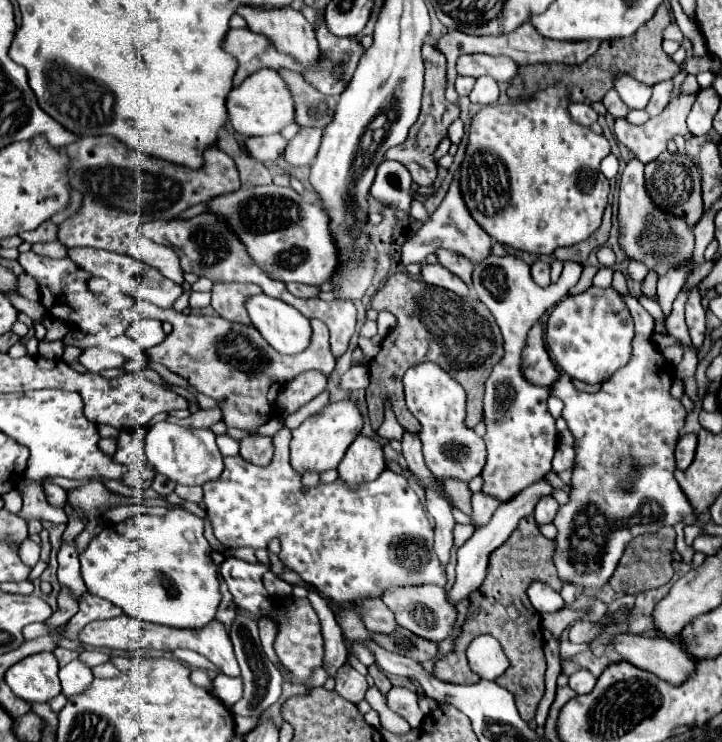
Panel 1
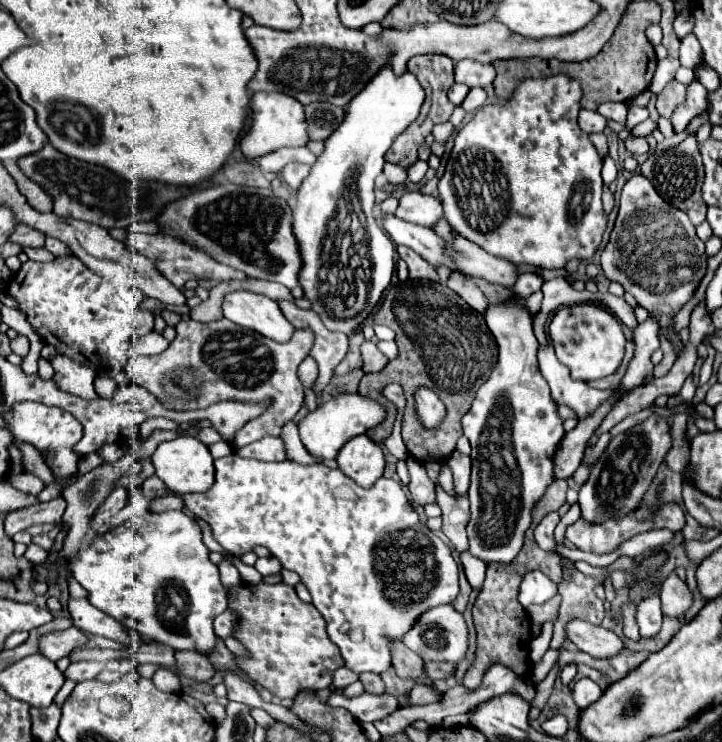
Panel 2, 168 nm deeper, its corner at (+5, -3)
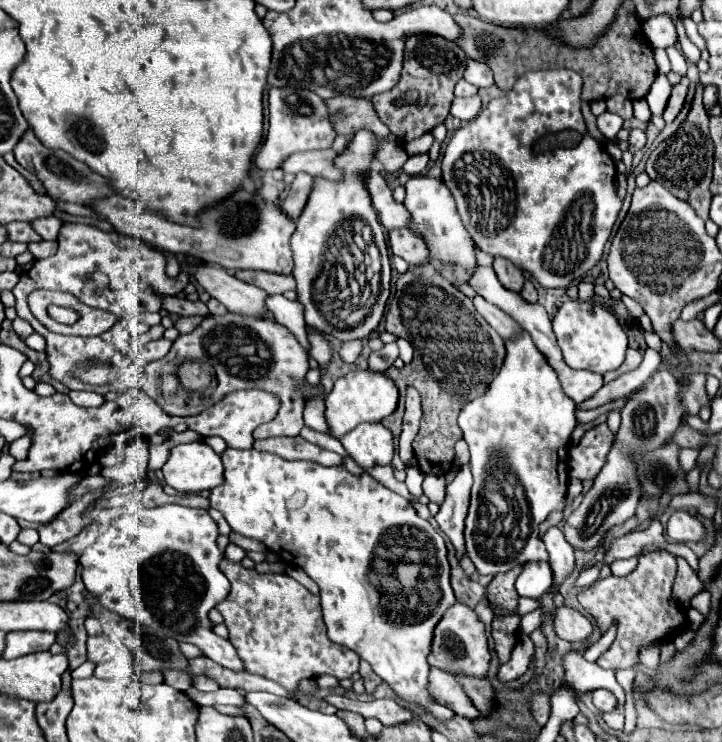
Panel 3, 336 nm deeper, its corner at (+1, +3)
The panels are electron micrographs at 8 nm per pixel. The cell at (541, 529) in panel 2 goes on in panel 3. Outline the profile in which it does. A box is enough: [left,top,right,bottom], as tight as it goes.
[542,526,574,582]

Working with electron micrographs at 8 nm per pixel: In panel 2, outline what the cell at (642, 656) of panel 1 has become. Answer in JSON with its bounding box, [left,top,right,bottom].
[564,620,624,658]

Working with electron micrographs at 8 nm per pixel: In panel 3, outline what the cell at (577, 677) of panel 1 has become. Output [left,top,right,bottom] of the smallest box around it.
[592,690,616,712]

